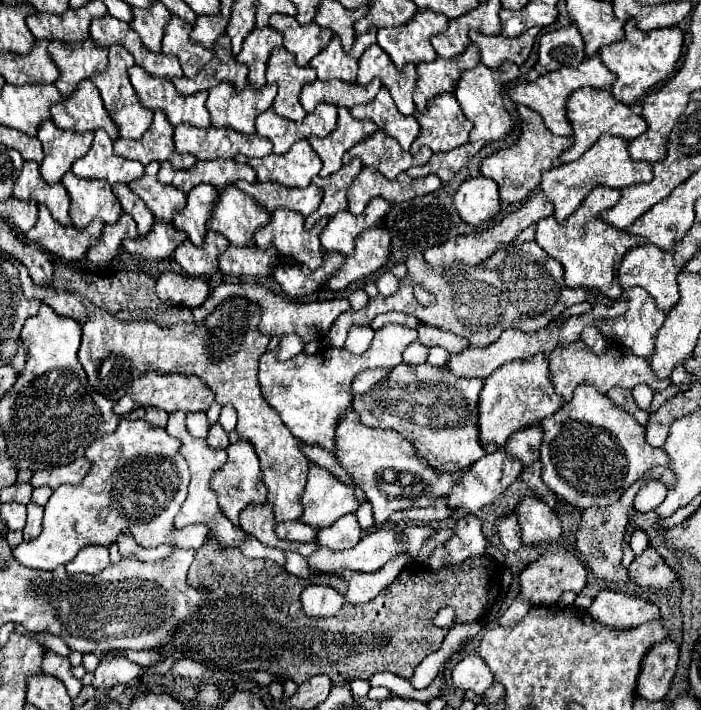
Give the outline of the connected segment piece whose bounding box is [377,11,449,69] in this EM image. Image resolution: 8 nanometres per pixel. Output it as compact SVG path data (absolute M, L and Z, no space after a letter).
M417 11L417 15L401 27L389 27L377 31L379 47L391 57L397 69L405 69L407 63L427 63L435 61L437 53L431 45L431 35L447 31L447 17L431 13L431 11Z

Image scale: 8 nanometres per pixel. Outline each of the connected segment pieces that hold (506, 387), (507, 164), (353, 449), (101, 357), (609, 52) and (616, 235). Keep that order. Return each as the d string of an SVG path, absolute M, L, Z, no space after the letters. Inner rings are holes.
M541 353L529 361L511 361L485 379L485 387L479 395L481 443L487 445L495 441L499 447L503 447L515 431L551 417L561 409L561 405L563 397L553 391L553 385L549 381L549 363Z
M519 105L517 111L523 119L521 139L513 147L503 149L499 153L493 153L481 165L483 177L489 177L499 185L499 195L501 195L501 201L505 201L505 203L523 203L523 201L527 201L529 195L533 193L533 189L537 189L539 183L541 183L541 171L543 169L553 169L555 157L559 157L563 151L567 151L573 145L573 137L553 135L543 125L543 117L539 117L539 113L527 109L525 105Z
M349 411L347 417L339 421L335 457L365 491L365 497L373 505L373 517L377 525L387 521L393 511L427 507L439 497L447 497L455 483L459 483L459 477L467 471L461 469L439 475L435 469L431 469L431 465L427 465L425 457L419 457L417 449L407 439L399 437L399 433L391 429L371 429L363 425L355 411Z
M17 263L23 295L27 299L39 299L57 315L71 317L81 323L83 337L79 347L79 361L87 373L93 389L97 389L107 399L121 399L127 393L129 381L141 377L143 373L183 373L199 377L215 395L219 405L231 403L239 411L239 433L241 439L249 439L259 455L263 481L267 485L267 501L273 503L277 521L295 521L301 517L299 497L307 485L307 473L311 461L301 451L303 441L295 441L291 431L285 429L281 417L267 405L261 395L257 381L257 361L265 353L269 337L259 333L257 325L261 319L261 309L247 299L227 299L219 305L207 323L179 323L161 329L153 321L121 323L107 311L95 307L89 299L75 297L73 293L57 291L55 287L33 285L27 269Z
M627 21L625 23L625 39L621 43L603 47L599 53L605 67L617 75L617 81L611 87L613 97L625 105L637 103L653 85L669 79L677 71L681 47L683 47L683 33L679 27L655 29L655 31L643 33L641 29L635 27L635 21Z
M595 187L595 191L591 191L591 197L587 197L587 201L583 201L583 205L575 211L575 215L571 215L567 219L567 223L557 223L555 217L545 217L537 223L537 245L543 247L553 259L557 259L563 269L565 269L565 285L575 285L575 287L583 287L589 293L593 293L593 297L599 301L601 297L607 297L611 301L621 299L621 287L617 281L617 263L621 263L623 255L637 247L643 245L647 239L645 237L637 237L631 235L627 231L615 229L613 225L607 225L601 217L601 213L605 209L611 209L611 205L617 205L621 197L619 189L611 189L611 187Z

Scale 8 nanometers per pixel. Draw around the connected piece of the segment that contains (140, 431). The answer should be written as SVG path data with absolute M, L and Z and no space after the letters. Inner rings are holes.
M123 417L115 433L103 437L101 441L95 441L85 451L85 457L91 461L91 469L85 479L79 485L61 485L53 491L45 505L41 535L33 541L23 541L21 545L17 545L13 549L13 555L21 565L53 571L57 565L73 561L75 555L87 545L109 547L123 531L129 533L141 547L157 547L161 543L167 543L171 539L171 533L175 531L173 519L179 513L189 487L189 467L177 451L179 441L171 437L163 427L155 427L143 419L133 421Z

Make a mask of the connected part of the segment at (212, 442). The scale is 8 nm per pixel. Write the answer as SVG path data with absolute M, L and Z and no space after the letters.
M219 423L211 425L206 438L207 445L215 449L225 449L229 446L229 437Z

